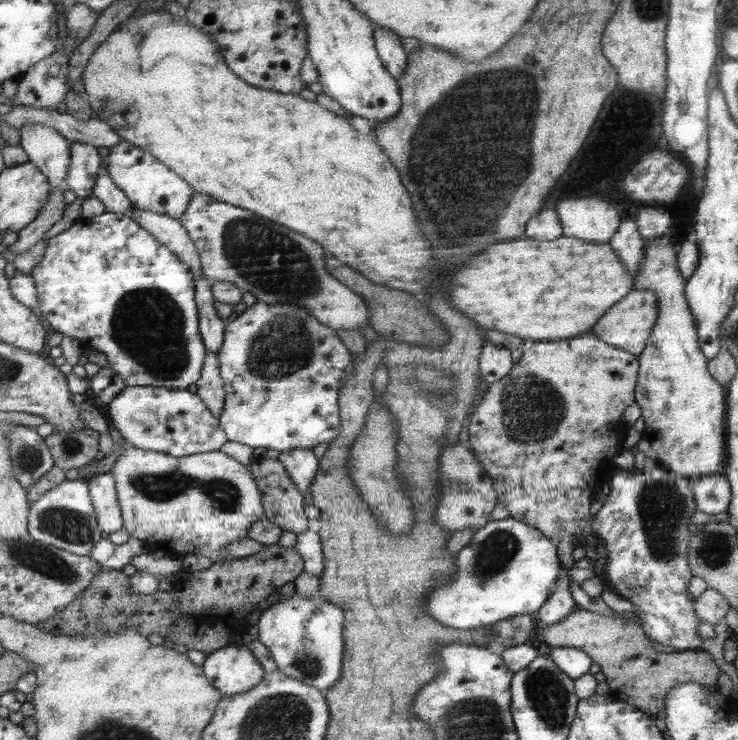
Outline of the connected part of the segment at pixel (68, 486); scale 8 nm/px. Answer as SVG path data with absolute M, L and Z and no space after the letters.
M89 479L68 480L36 503L32 503L30 536L44 544L66 549L79 555L89 555L98 542L106 538L98 522L98 511L91 493Z

